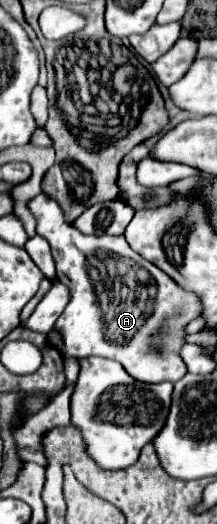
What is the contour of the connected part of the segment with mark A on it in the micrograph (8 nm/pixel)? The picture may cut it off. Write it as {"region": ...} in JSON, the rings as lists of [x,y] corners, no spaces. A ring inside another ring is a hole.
{"region":[[[39,194],[29,202],[37,225],[36,233],[51,244],[57,280],[71,288],[71,302],[55,322],[55,330],[63,336],[65,358],[103,356],[123,364],[123,368],[139,382],[177,382],[187,374],[187,366],[179,352],[185,344],[185,328],[201,316],[201,300],[197,294],[183,290],[163,270],[159,276],[129,276],[127,262],[113,246],[113,238],[97,238],[99,250],[89,252],[89,236],[63,220],[59,204],[47,194]],[[151,344],[161,344],[161,352],[151,352]]]}

